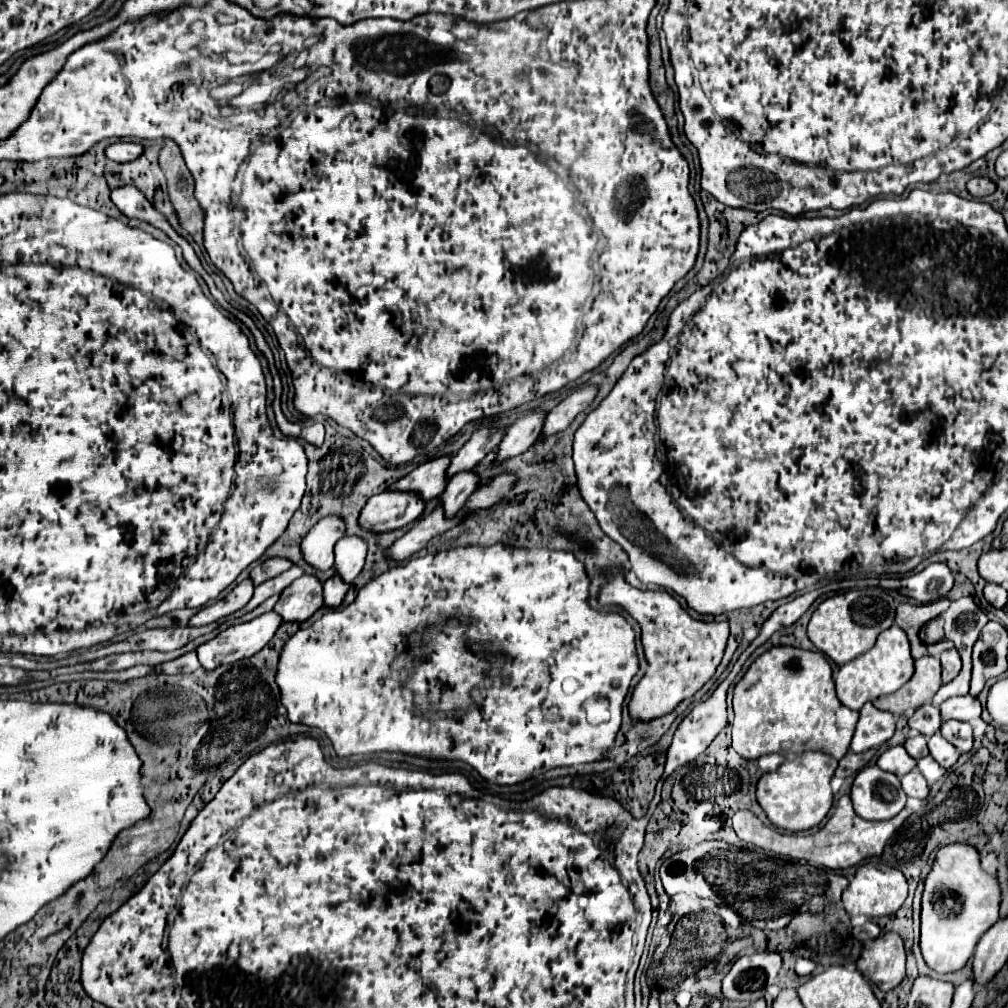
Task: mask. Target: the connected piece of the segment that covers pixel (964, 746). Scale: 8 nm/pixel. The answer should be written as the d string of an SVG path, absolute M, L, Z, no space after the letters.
M946 720L940 728L940 734L954 744L960 752L970 752L972 744L974 744L974 736L972 736L972 728L968 722L960 722L960 720Z

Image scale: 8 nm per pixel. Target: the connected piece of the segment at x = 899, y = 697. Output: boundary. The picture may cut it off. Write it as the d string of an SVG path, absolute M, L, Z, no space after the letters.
M924 656L916 660L914 676L898 692L874 700L874 706L892 712L894 716L900 716L910 708L916 710L922 704L930 702L940 686L940 660L934 656Z

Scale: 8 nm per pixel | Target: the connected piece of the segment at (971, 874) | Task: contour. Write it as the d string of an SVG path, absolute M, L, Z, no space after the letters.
M946 844L938 850L922 896L924 916L920 924L920 942L926 964L936 972L956 972L964 968L980 934L1000 918L1000 888L996 876L980 868L978 852L970 844Z

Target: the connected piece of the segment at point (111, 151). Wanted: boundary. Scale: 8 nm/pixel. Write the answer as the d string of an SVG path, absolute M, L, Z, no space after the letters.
M114 142L104 150L108 160L116 160L116 162L126 162L126 160L134 160L136 156L142 154L142 144L136 142Z

